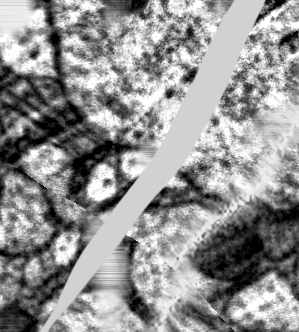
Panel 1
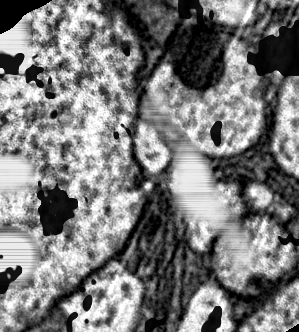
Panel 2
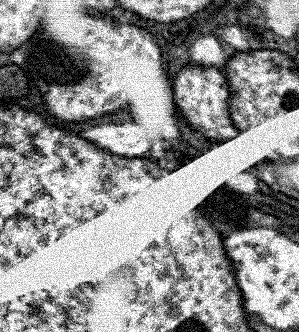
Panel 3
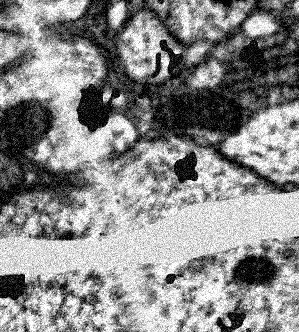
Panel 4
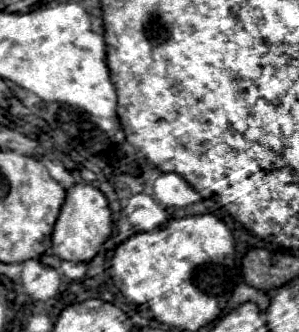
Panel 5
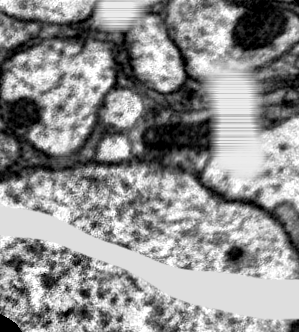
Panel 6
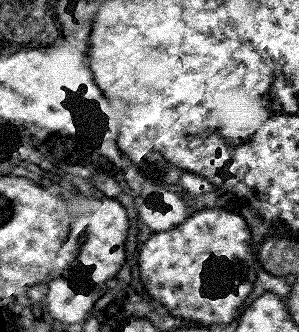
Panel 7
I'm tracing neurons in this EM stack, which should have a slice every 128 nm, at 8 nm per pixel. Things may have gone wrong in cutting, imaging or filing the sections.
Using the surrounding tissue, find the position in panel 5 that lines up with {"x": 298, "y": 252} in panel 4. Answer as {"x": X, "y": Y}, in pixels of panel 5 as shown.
{"x": 111, "y": 2}

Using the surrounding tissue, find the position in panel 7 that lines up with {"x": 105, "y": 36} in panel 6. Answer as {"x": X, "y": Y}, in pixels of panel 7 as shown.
{"x": 130, "y": 277}

